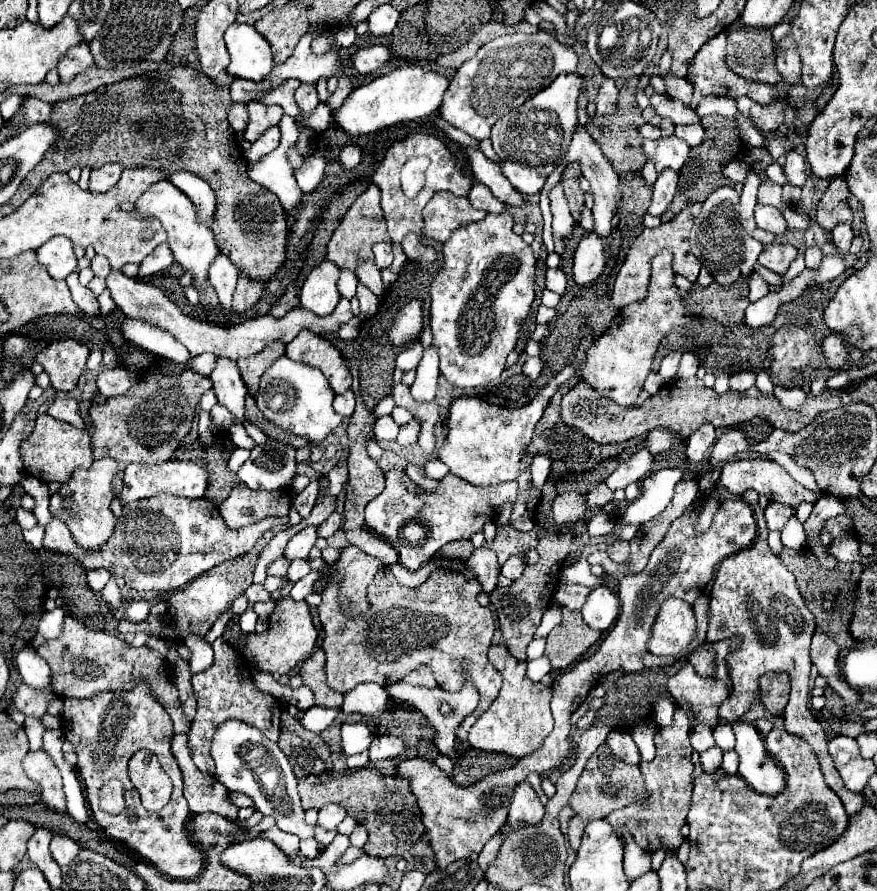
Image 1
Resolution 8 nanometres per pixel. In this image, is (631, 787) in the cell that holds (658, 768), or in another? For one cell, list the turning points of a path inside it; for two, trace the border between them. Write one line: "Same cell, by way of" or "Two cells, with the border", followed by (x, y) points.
Two cells, with the border (639, 764), (641, 773), (644, 777), (644, 784), (646, 789), (644, 798), (641, 800)

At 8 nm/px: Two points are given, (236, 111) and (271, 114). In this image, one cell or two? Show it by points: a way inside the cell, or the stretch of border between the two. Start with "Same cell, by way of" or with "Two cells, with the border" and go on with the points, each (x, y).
Two cells, with the border (242, 135), (245, 132), (245, 129), (247, 128), (248, 122), (250, 121), (247, 106)

